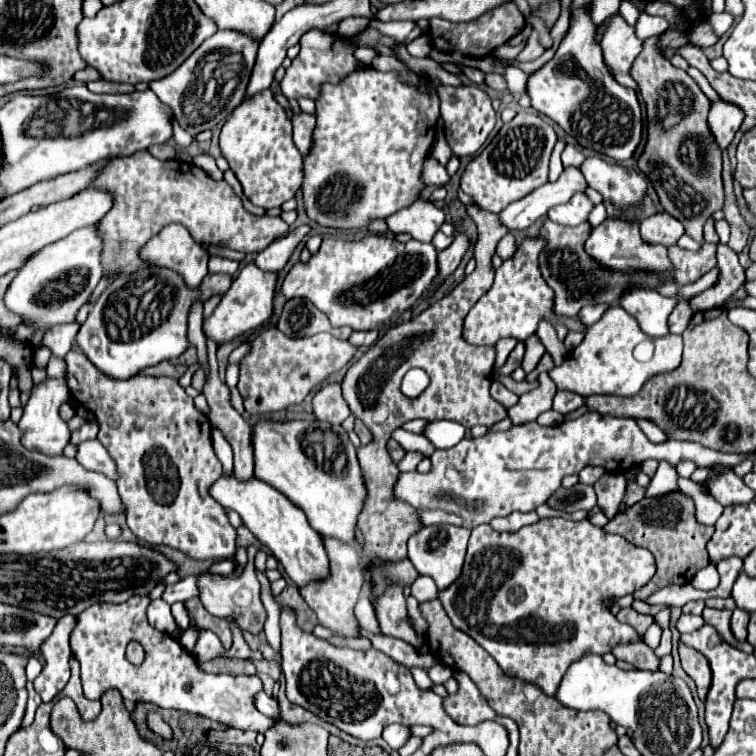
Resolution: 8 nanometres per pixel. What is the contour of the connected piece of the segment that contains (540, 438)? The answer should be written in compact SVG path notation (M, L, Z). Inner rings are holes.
M587 411L577 419L565 419L559 425L543 427L537 421L523 423L523 425L511 425L507 431L487 431L479 439L461 439L455 447L441 451L437 449L431 455L431 471L429 473L399 473L399 479L395 483L395 499L405 501L415 507L419 513L419 521L423 525L441 525L451 523L465 529L475 529L481 523L489 523L495 517L507 517L513 511L535 511L539 505L543 505L551 493L555 493L561 485L561 479L565 475L579 473L587 465L601 465L609 473L617 471L623 473L631 467L641 465L647 459L667 459L673 465L677 465L683 459L693 461L697 467L709 467L715 463L731 465L735 467L749 455L729 455L721 451L707 449L703 445L691 443L691 441L665 441L665 443L651 443L641 427L633 419L619 419L611 415L601 415L597 411Z

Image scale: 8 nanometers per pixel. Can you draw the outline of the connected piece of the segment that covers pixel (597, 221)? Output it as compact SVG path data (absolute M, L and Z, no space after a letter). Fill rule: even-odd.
M599 203L597 207L593 207L593 211L589 213L589 225L591 225L591 229L595 229L597 225L601 225L603 221L607 219L607 213L605 213L605 207L603 207L603 203Z

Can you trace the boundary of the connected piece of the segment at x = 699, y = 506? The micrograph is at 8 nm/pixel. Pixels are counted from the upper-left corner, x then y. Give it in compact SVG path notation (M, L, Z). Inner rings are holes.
M679 477L679 489L687 495L693 497L695 501L695 517L699 523L705 525L713 525L723 513L724 507L711 497L711 493L707 493L705 487L701 487L699 483L693 483L691 479L681 479Z

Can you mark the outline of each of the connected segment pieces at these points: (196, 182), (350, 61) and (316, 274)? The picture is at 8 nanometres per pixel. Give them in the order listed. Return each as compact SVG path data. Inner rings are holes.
M139 151L131 157L113 159L101 171L99 179L93 185L115 193L115 203L113 203L111 211L99 221L99 229L103 231L103 273L105 275L119 271L119 269L123 271L121 275L129 275L129 273L137 271L141 267L139 247L147 239L151 239L155 233L159 233L159 229L163 229L163 225L169 225L169 223L185 225L191 231L191 235L195 237L195 241L203 243L205 247L209 243L217 243L217 245L223 245L223 247L229 247L229 249L235 249L241 253L261 253L275 239L289 233L289 225L281 217L269 217L269 215L257 217L257 215L247 213L243 209L241 199L233 193L233 189L225 181L213 181L203 169L199 169L191 163L183 163L177 159L159 161L149 151Z
M309 29L301 41L301 51L293 59L291 67L287 69L283 81L281 81L281 91L287 99L299 99L299 97L309 97L317 99L319 97L319 87L323 83L339 83L343 81L351 71L363 67L355 57L353 57L353 47L349 47L339 35L323 35L319 29Z
M367 235L361 241L339 241L323 239L323 245L309 263L297 263L283 281L283 295L287 299L305 297L317 309L327 313L333 327L353 327L357 331L385 329L395 325L401 313L417 303L417 299L431 287L431 281L439 275L437 249L431 243L421 243L411 239L409 243L399 243L387 235Z

